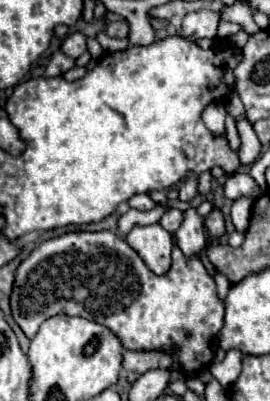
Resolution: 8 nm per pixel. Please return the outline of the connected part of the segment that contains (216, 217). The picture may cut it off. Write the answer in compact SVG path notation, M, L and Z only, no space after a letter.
M212 211L208 217L204 217L204 221L206 221L206 227L208 227L210 235L220 237L224 233L224 217L222 217L220 211Z

